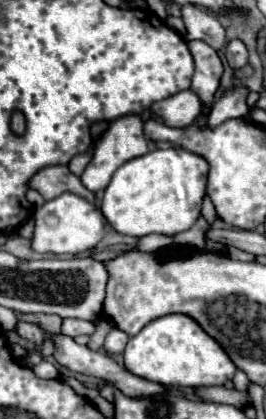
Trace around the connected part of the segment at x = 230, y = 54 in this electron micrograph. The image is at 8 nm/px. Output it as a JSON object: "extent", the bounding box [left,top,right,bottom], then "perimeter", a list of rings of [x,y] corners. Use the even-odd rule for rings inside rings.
{"extent":[225,39,247,69],"perimeter":[[[239,39],[229,41],[225,47],[225,57],[227,57],[227,63],[231,65],[231,69],[239,69],[239,67],[247,65],[247,49],[245,49],[243,41],[239,41]]]}

